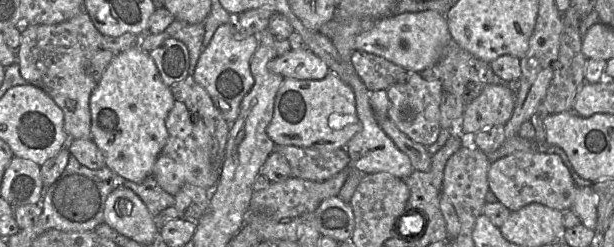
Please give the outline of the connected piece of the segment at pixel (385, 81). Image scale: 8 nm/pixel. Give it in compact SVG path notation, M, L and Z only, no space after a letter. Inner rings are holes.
M354 50L350 62L369 91L387 90L406 79L407 70L375 54Z

